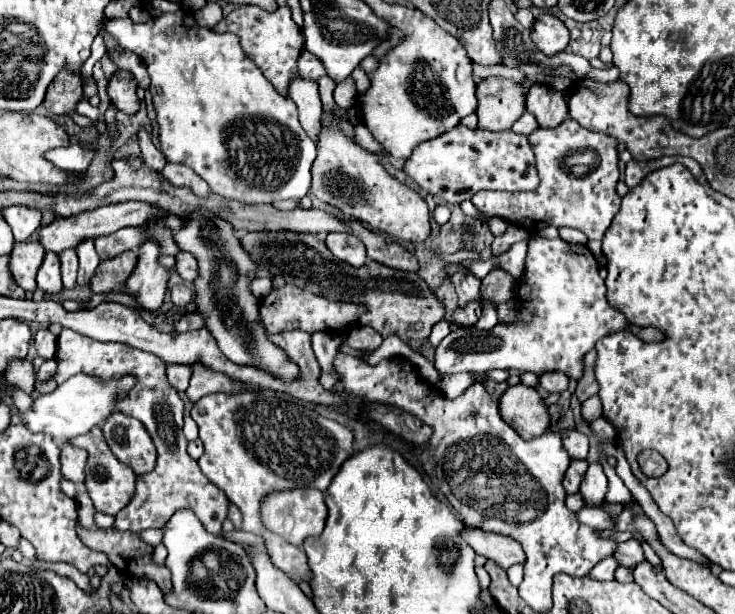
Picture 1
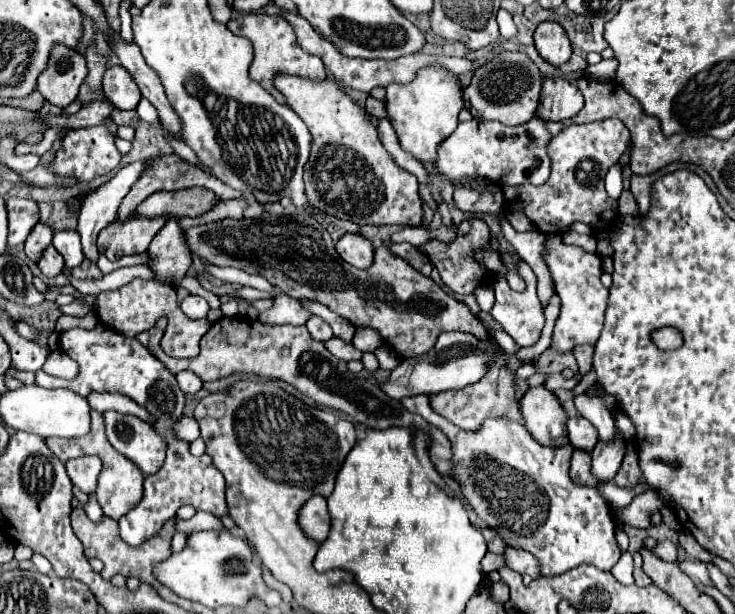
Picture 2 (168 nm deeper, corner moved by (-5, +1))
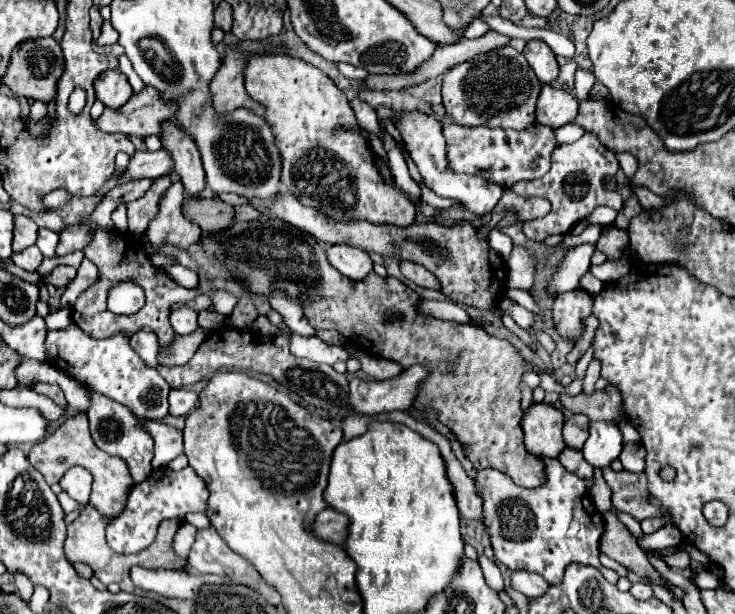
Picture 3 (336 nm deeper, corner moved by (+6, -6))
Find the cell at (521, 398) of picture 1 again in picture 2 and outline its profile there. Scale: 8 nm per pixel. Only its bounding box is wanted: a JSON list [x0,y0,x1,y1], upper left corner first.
[519,387,567,445]

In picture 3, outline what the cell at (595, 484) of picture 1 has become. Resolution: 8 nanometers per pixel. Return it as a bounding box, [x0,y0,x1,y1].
[582,422,622,468]

